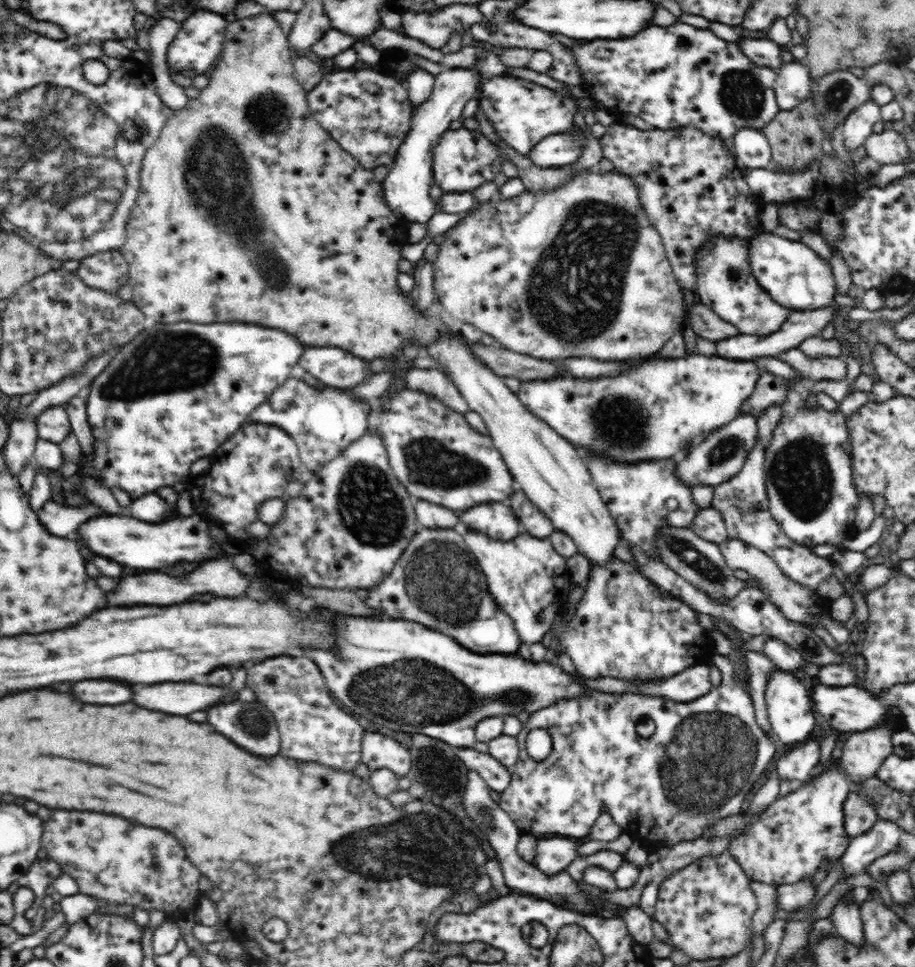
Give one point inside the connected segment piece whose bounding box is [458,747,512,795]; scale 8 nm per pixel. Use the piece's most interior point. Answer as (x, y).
(497, 776)

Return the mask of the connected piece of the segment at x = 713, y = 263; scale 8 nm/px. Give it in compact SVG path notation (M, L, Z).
M714 237L713 241L704 241L695 256L696 288L693 293L698 294L700 303L711 308L722 320L734 324L739 334L766 337L778 331L790 314L790 309L778 304L750 271L748 265L748 241L734 237Z

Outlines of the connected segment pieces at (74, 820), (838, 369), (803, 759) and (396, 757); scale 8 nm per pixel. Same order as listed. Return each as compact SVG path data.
M56 810L52 812L50 820L44 822L41 848L46 850L49 859L60 865L63 874L78 883L80 893L107 904L131 904L148 912L166 911L166 914L173 912L177 916L181 910L194 909L202 896L198 890L200 870L186 858L184 848L174 836L166 834L164 830L132 824L120 816Z
M794 348L778 354L775 358L790 365L804 379L814 382L833 380L836 383L842 383L846 380L846 371L848 369L846 362L842 360L842 356L812 359L798 348Z
M812 736L800 746L783 754L776 762L778 779L785 778L797 784L810 780L811 770L820 760L820 742Z
M366 730L362 736L362 758L370 771L376 768L390 769L398 779L407 776L412 768L408 750L382 732Z

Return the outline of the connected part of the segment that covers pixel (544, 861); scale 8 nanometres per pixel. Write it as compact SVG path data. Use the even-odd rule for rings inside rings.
M552 838L539 841L535 850L535 868L544 875L555 876L578 857L578 849L582 843L568 838Z

